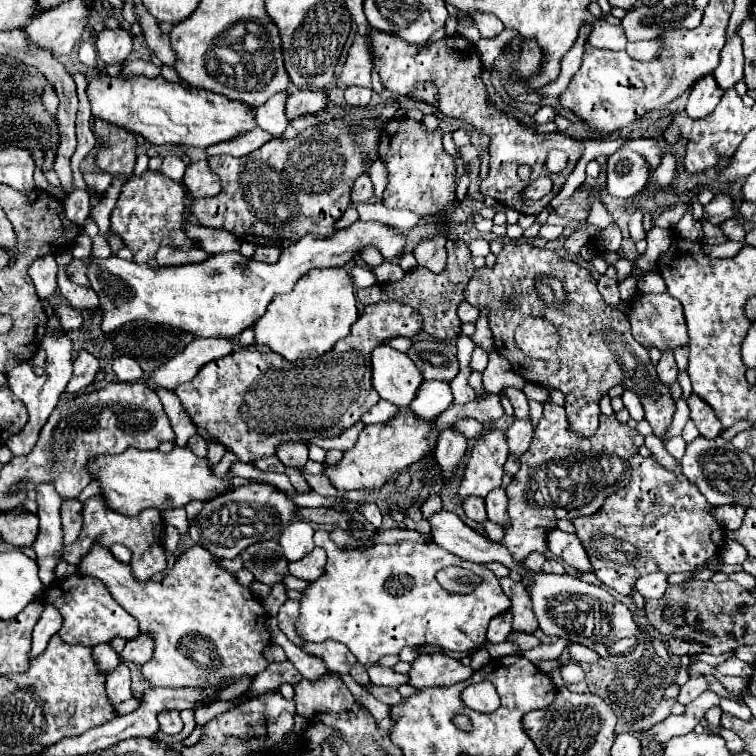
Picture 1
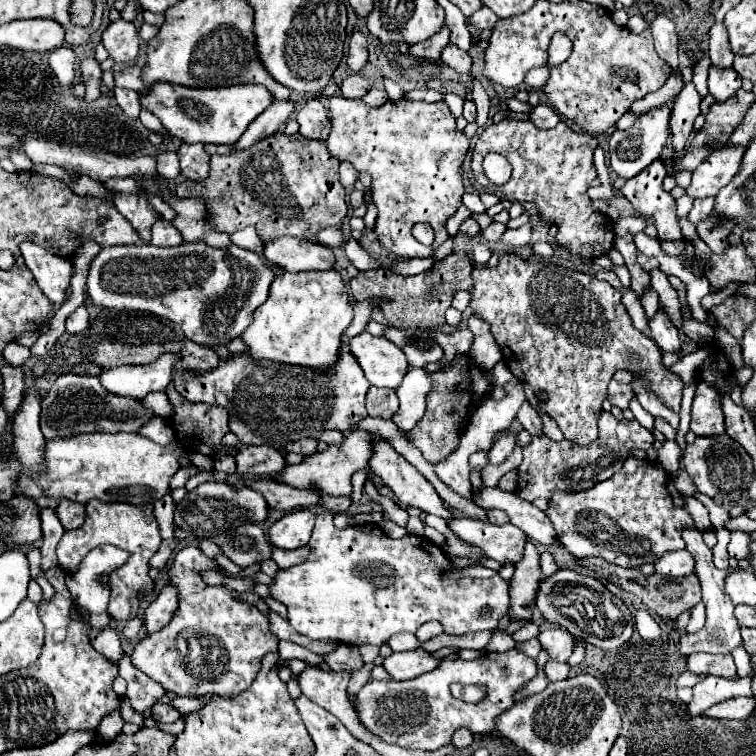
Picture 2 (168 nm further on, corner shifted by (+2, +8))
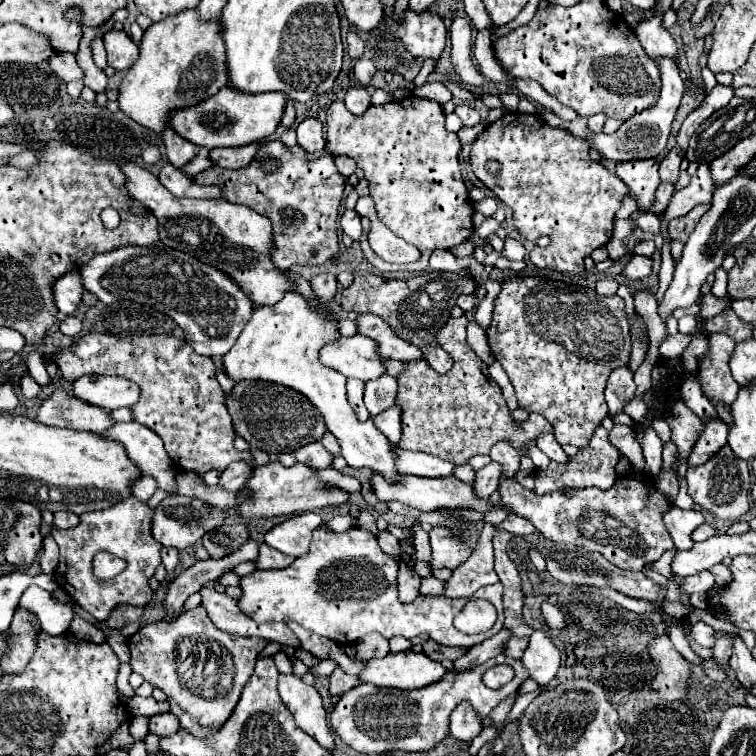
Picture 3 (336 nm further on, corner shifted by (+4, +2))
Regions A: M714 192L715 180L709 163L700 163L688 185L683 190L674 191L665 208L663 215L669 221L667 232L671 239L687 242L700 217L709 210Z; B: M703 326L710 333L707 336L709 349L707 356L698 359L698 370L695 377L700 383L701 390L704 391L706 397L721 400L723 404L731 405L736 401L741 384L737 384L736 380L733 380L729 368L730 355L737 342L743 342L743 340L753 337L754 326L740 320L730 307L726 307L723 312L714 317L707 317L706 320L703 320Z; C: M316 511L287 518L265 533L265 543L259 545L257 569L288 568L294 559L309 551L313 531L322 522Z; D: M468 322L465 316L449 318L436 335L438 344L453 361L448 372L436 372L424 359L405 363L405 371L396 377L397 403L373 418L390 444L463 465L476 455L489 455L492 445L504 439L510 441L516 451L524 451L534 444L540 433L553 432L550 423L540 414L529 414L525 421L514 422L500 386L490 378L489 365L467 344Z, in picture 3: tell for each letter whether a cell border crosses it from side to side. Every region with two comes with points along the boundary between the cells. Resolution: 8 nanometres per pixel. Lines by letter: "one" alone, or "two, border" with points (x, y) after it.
A: two, border (708, 205), (706, 203), (696, 205), (669, 221)
B: two, border (710, 333), (721, 332), (727, 334), (736, 342)
C: two, border (264, 543), (280, 551), (295, 558)
D: two, border (397, 403), (401, 408), (401, 435), (397, 446)

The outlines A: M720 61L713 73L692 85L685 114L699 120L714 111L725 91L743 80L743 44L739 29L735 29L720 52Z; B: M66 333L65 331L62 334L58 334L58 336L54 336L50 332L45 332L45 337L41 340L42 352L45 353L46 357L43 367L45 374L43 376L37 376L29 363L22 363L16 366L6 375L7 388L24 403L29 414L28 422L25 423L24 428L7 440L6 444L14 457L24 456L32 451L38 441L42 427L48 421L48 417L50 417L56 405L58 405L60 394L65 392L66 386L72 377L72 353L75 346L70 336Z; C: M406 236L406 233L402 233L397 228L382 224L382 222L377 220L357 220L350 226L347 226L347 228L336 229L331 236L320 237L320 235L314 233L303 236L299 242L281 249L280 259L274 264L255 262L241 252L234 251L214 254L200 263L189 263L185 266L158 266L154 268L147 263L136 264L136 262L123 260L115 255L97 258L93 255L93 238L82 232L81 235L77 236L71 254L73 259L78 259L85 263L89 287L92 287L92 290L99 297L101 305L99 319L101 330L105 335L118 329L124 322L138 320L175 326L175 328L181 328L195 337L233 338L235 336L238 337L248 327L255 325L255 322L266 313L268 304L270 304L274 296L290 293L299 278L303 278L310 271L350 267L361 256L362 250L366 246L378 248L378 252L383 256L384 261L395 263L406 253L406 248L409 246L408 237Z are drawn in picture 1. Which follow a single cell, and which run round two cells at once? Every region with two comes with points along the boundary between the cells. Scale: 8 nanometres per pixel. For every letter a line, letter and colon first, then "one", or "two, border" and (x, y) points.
A: two, border (713, 73), (715, 82), (724, 91)
B: one
C: one

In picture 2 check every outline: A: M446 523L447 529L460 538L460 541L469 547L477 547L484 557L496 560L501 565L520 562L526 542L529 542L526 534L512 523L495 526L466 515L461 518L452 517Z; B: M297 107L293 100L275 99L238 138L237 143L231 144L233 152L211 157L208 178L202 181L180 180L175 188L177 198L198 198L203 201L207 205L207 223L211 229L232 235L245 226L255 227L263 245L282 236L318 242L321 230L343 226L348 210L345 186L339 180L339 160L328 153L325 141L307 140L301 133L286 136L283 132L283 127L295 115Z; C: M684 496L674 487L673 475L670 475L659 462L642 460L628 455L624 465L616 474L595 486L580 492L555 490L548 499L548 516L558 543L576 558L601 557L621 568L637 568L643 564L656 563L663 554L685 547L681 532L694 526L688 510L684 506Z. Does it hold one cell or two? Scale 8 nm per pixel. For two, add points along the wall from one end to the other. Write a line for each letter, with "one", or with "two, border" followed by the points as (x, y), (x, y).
A: one
B: two, border (282, 130), (275, 131), (256, 141), (250, 147), (233, 151)
C: one

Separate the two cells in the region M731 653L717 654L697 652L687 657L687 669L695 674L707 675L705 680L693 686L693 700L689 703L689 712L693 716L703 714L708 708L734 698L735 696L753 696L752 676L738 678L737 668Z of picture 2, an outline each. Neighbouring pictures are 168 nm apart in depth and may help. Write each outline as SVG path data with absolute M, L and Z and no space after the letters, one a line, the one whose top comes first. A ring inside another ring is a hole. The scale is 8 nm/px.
M697 652L687 657L687 669L695 674L711 675L725 679L737 679L737 668L731 653L717 654Z
M707 675L705 680L693 686L693 700L688 705L689 712L693 716L698 716L714 704L728 698L753 696L750 687L752 680L752 676L733 680Z

